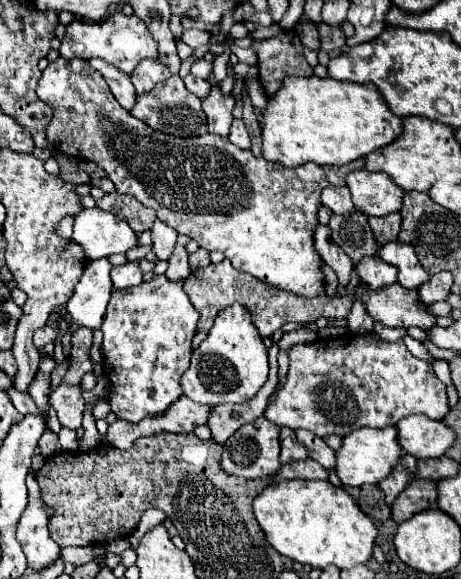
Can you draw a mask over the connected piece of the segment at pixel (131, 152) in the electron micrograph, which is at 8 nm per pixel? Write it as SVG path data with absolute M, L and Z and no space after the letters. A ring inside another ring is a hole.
M58 57L54 63L50 63L44 71L42 71L42 79L38 81L38 87L36 87L36 95L48 103L52 109L54 109L54 117L52 121L46 125L46 141L56 149L56 151L62 151L70 157L78 157L78 159L88 159L88 161L94 161L98 167L102 167L106 171L106 177L116 185L116 191L118 193L126 193L126 195L134 195L142 205L146 207L152 207L156 213L158 213L158 219L164 221L166 225L174 227L180 235L188 235L192 237L194 241L198 241L200 247L208 249L208 251L222 251L224 257L228 257L232 261L232 267L238 269L238 271L244 271L244 273L250 273L254 277L258 277L260 281L266 281L268 285L276 285L280 289L288 289L296 295L304 295L304 297L316 297L326 281L324 281L324 273L322 273L322 259L318 257L316 249L314 249L314 227L318 225L316 221L316 211L320 207L320 193L324 187L328 187L328 179L326 179L326 173L322 171L320 165L298 165L296 169L288 169L280 163L270 163L266 161L264 157L254 157L248 149L240 149L236 145L232 145L228 139L220 137L220 135L214 135L214 133L208 133L208 135L202 135L202 137L186 137L186 139L180 139L180 137L172 137L172 135L166 135L166 133L160 133L160 131L154 131L150 129L148 125L144 125L144 121L138 121L136 117L132 117L126 109L120 107L120 103L112 97L104 77L100 73L96 73L88 61L84 59L72 59L72 61L66 61L62 57Z

